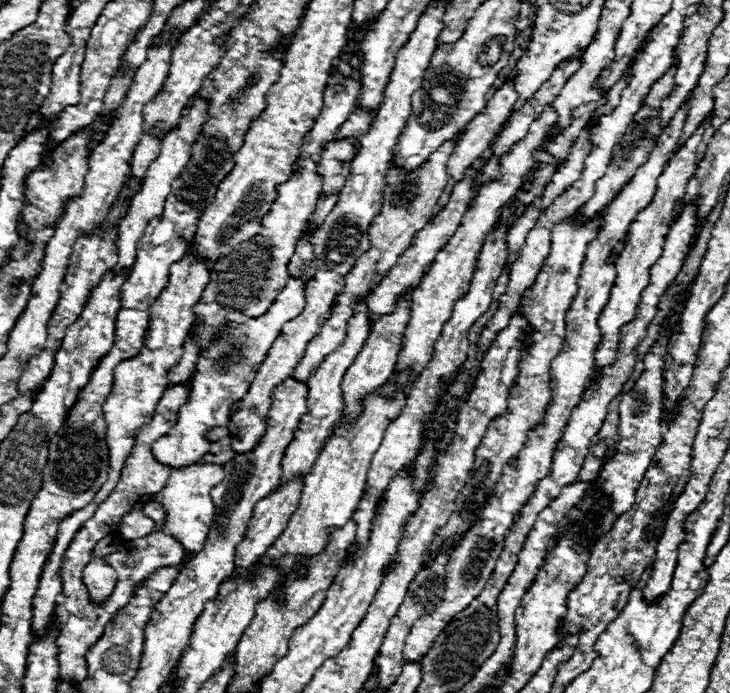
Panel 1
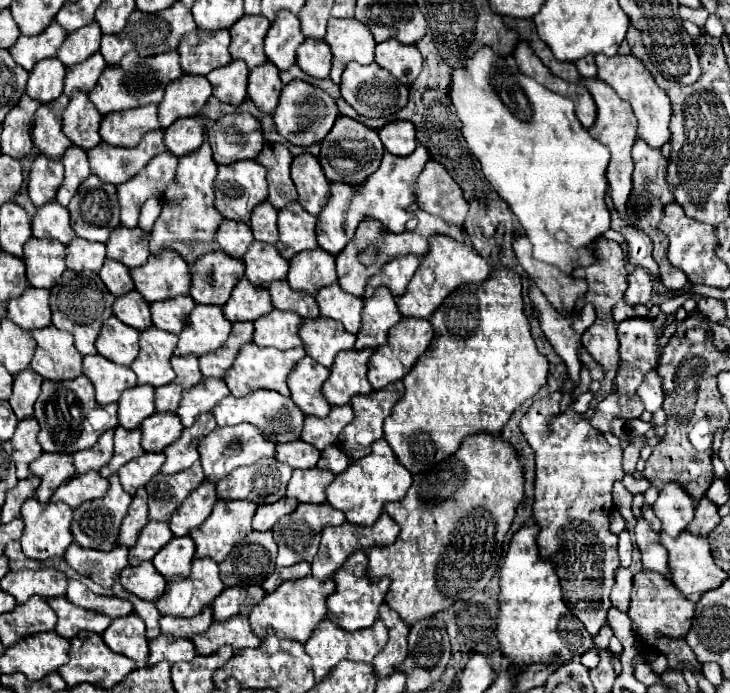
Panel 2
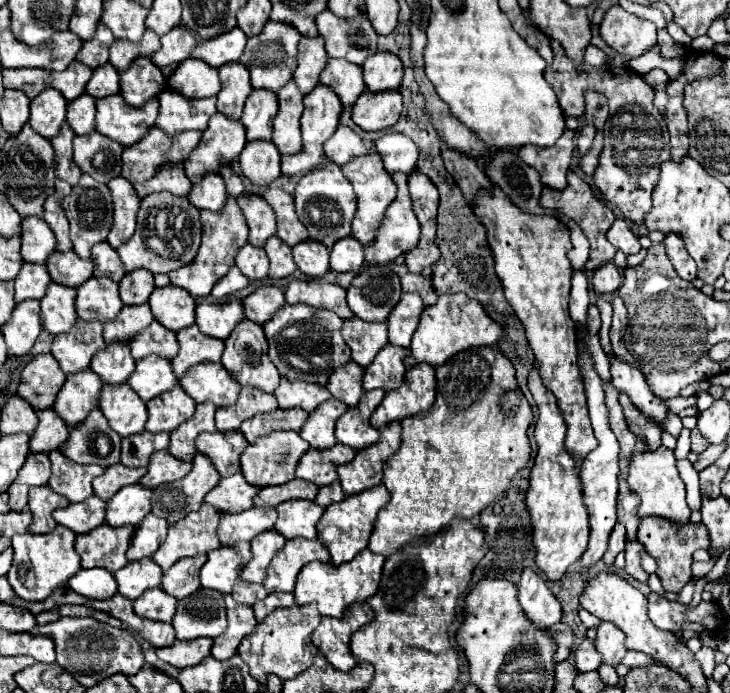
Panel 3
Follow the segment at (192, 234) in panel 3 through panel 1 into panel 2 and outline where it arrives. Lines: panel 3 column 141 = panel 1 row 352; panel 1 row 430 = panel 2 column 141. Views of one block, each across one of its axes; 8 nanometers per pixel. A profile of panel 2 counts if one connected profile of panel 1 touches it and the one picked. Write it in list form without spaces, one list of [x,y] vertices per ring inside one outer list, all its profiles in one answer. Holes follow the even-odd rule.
[[[162,152],[154,156],[136,176],[132,176],[132,180],[116,186],[120,200],[120,224],[124,224],[126,228],[138,226],[142,204],[150,196],[162,196],[168,182],[176,178],[176,166],[178,156],[172,156],[172,152]]]

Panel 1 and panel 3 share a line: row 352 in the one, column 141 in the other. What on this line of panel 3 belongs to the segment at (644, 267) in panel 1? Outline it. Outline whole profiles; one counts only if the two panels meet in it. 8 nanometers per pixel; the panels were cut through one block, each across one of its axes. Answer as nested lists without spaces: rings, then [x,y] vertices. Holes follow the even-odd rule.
[[[152,588],[134,600],[134,612],[138,616],[158,620],[158,622],[172,622],[176,612],[176,600],[164,592],[162,588]]]

